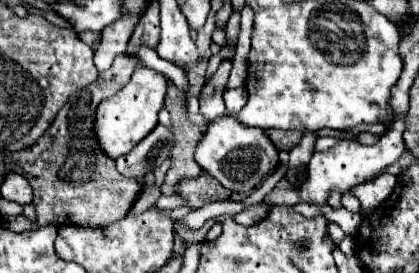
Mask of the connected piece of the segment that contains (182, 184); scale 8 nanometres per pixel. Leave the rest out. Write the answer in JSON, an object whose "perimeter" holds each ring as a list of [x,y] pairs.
{"perimeter":[[[205,172],[197,178],[181,178],[175,186],[175,194],[185,200],[187,208],[201,208],[207,202],[231,198],[231,192]]]}

